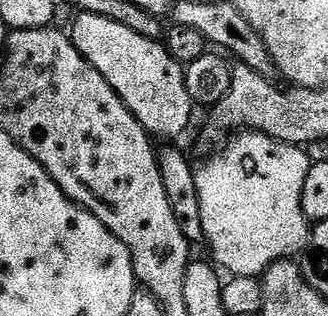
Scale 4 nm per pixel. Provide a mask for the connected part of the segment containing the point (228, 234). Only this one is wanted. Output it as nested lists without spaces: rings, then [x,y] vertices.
[[[256,132],[238,133],[228,145],[214,154],[217,155],[210,162],[198,165],[195,170],[199,188],[199,216],[203,216],[203,232],[207,247],[213,253],[212,261],[222,271],[230,270],[228,273],[233,276],[255,278],[264,275],[271,264],[292,255],[289,253],[293,250],[293,234],[300,232],[303,223],[301,193],[310,160],[302,147],[289,146],[286,142]]]

